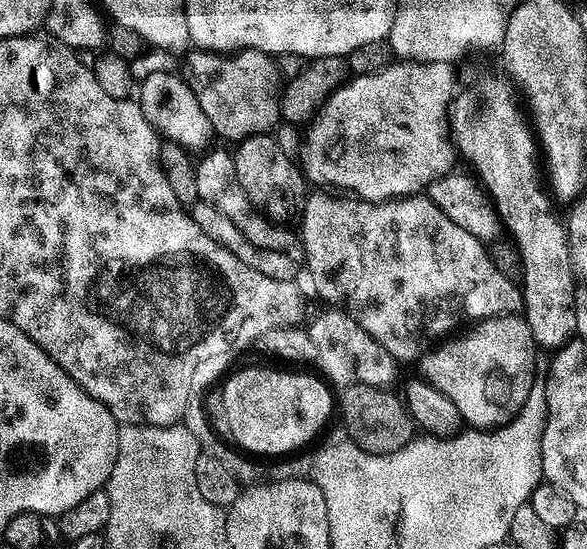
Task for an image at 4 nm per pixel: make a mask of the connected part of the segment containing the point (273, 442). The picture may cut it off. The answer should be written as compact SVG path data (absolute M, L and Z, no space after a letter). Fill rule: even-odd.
M243 368L226 377L223 416L227 419L232 438L236 440L234 443L244 453L271 458L267 456L295 452L305 447L326 426L331 412L333 416L333 392L331 396L332 389L326 379L303 372L307 370L287 371L291 372L278 372L275 368Z

